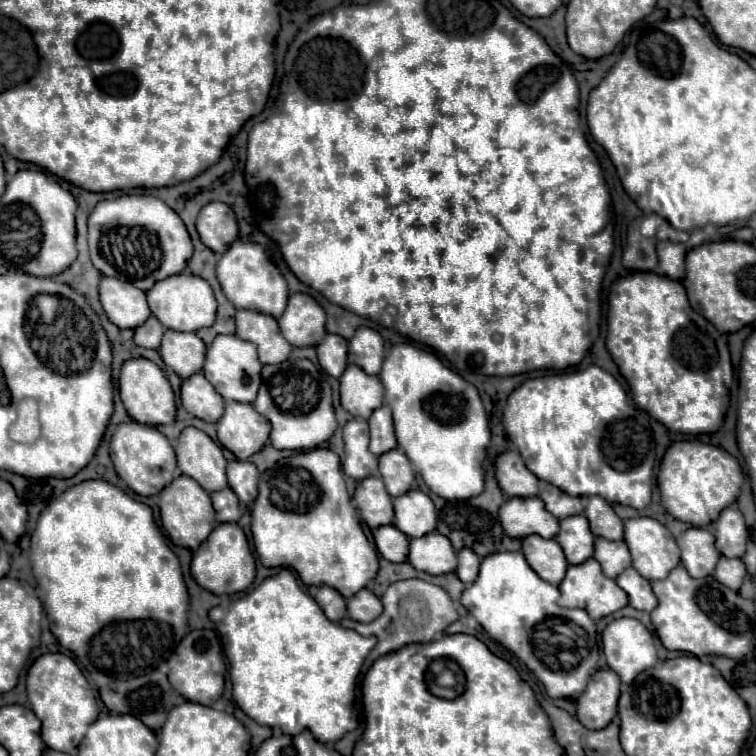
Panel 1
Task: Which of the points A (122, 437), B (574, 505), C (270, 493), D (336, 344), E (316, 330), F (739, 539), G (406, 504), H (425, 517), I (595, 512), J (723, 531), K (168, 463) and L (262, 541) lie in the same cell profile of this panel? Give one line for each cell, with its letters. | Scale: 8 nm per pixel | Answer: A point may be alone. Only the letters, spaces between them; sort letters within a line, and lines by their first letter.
A K
B
C L
D
E
F J
G H
I

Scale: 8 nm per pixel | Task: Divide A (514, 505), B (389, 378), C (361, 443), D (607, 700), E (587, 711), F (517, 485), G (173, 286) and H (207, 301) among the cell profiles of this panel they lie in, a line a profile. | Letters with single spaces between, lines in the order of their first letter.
A
B
C
D E
F
G H

